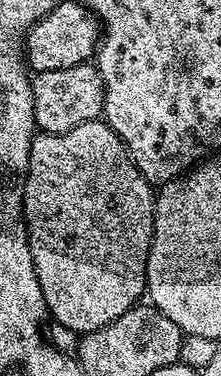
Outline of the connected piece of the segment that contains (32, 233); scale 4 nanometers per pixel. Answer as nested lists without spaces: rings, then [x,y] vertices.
[[[105,119],[89,120],[80,126],[72,126],[67,132],[42,132],[35,135],[30,144],[30,157],[26,167],[26,178],[22,185],[22,215],[26,218],[26,237],[32,250],[32,262],[36,266],[36,278],[40,282],[40,290],[44,294],[46,311],[58,324],[63,324],[70,332],[85,334],[95,332],[108,322],[120,318],[128,309],[143,299],[146,292],[146,263],[154,237],[154,202],[155,189],[140,174],[126,150],[126,144],[114,131],[106,125]]]

